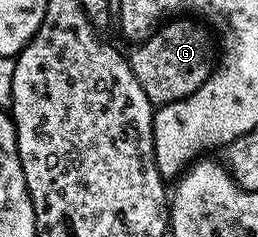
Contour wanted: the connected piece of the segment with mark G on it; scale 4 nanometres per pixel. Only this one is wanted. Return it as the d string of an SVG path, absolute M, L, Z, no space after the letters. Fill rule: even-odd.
M167 22L146 40L136 43L129 52L129 63L141 90L151 99L152 105L177 102L193 90L200 88L211 77L213 71L213 36L206 27L182 28L179 24Z

